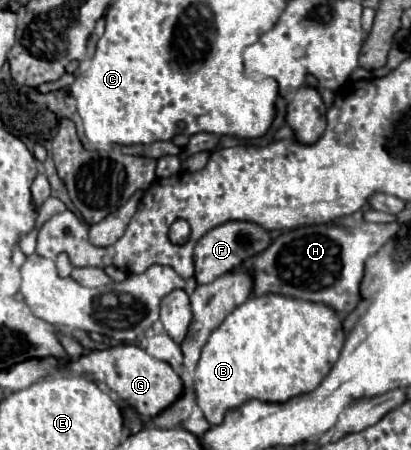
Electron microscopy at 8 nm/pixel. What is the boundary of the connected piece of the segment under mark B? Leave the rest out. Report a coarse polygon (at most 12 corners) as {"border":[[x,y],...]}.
{"border":[[253,295],[201,349],[207,421],[285,403],[335,365],[329,305]]}

